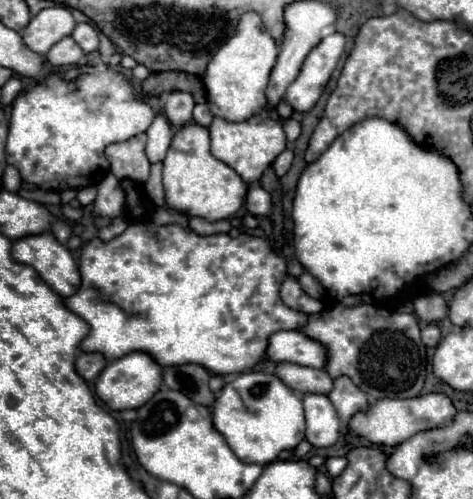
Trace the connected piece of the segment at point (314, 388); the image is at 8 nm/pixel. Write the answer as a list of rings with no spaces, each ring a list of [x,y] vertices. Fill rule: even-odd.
[[[277,364],[275,374],[299,394],[329,394],[329,390],[333,390],[333,378],[329,378],[325,370],[299,364]]]

